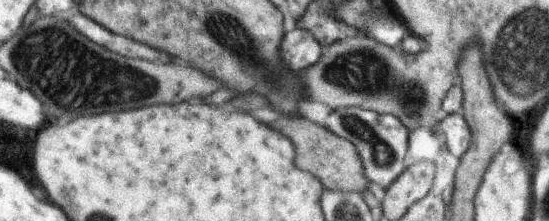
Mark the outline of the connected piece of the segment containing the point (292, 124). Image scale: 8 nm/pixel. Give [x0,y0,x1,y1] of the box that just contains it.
[271,115,371,194]

